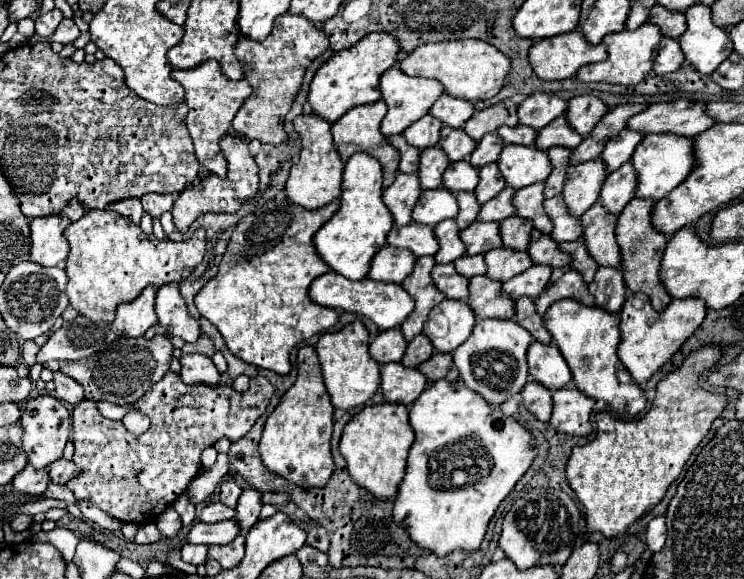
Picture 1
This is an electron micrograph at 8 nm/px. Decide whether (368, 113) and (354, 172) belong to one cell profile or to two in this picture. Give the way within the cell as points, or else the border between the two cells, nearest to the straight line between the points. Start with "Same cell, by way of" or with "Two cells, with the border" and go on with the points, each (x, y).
Two cells, with the border (345, 160), (349, 159), (354, 153), (357, 152), (367, 153), (373, 156), (373, 158), (376, 158), (381, 163), (382, 166), (384, 189)

